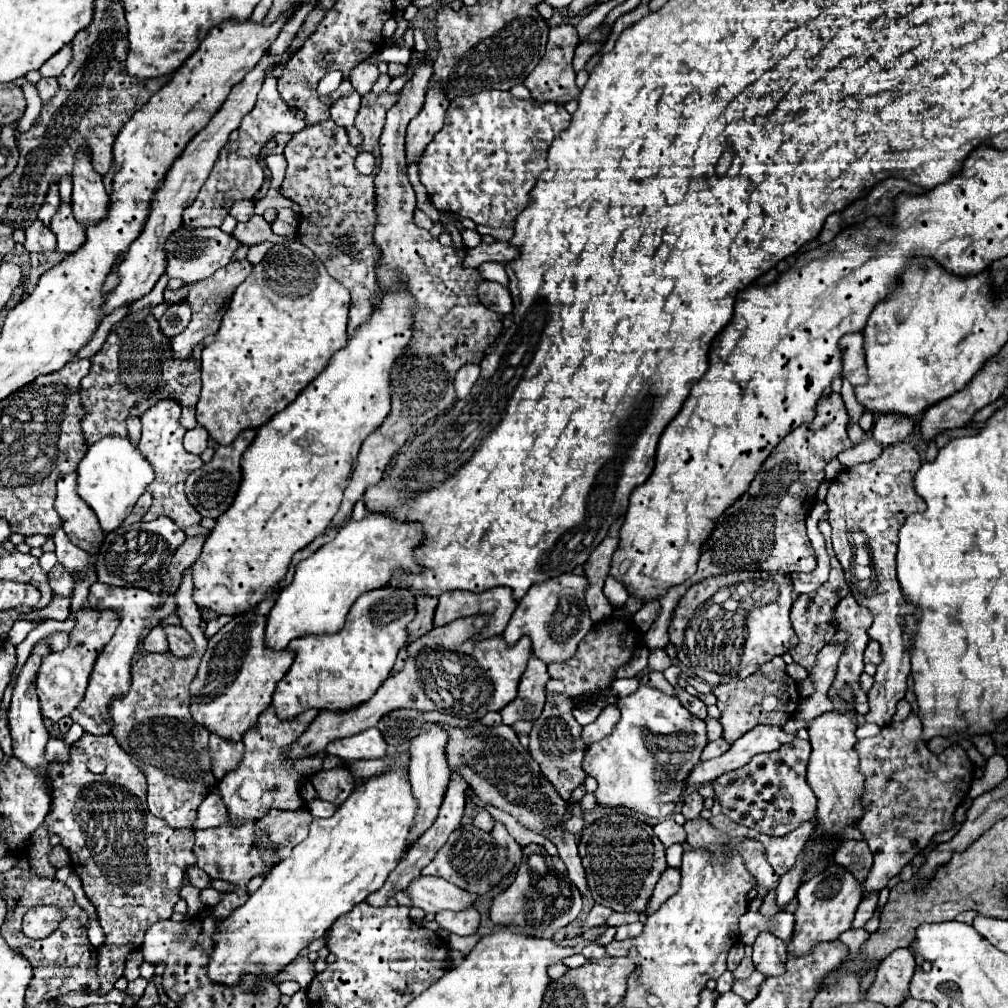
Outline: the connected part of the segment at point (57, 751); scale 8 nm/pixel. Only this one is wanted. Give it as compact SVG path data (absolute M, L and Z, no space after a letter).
M50 738L46 746L46 760L48 762L68 762L70 746L60 738Z

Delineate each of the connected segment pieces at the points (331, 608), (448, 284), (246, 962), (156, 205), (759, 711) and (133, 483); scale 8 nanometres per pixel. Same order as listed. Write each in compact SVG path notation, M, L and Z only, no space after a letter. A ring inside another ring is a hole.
M368 514L364 520L350 520L334 540L318 548L296 566L294 580L280 590L266 620L266 646L284 650L290 640L304 634L336 634L352 604L370 590L386 586L396 570L420 572L412 550L422 542L422 524L396 522L386 514Z
M412 50L412 58L406 64L412 72L406 86L400 90L400 98L388 110L386 126L380 138L382 164L376 176L376 226L374 226L374 244L380 250L378 260L378 290L372 296L372 306L380 304L380 298L396 286L396 282L404 282L408 292L412 294L414 306L414 326L412 326L412 342L396 360L390 378L390 394L392 408L386 420L364 440L362 450L358 454L358 464L354 468L352 480L344 490L344 500L340 510L336 512L330 526L342 524L346 516L352 514L354 504L364 496L366 488L378 484L384 468L390 464L394 454L416 434L416 430L428 422L432 422L442 410L452 406L456 400L454 376L464 364L480 364L484 358L484 350L494 344L496 336L502 330L502 318L482 306L478 298L478 286L484 282L476 268L464 268L464 248L454 250L452 246L444 248L428 230L422 230L414 224L412 212L416 210L416 194L406 174L406 152L404 152L404 136L408 122L418 114L420 106L424 106L426 84L432 76L430 58Z
M394 752L390 758L392 768L388 774L368 778L362 786L356 786L332 818L314 818L310 834L300 842L294 852L278 862L264 878L264 884L248 898L248 902L236 908L214 934L214 952L208 960L208 978L214 984L234 986L244 974L278 974L286 968L302 948L312 940L318 940L330 930L330 926L342 914L350 912L368 894L380 890L388 874L398 866L398 860L406 852L406 838L416 814L416 798L410 792L408 782L408 752Z
M268 52L254 66L254 70L250 70L244 76L244 80L238 82L230 90L230 94L228 94L226 102L222 104L222 108L212 116L212 120L206 124L206 128L200 130L192 138L192 142L188 142L188 146L182 152L182 156L174 162L174 166L170 168L166 180L160 186L160 190L154 194L152 210L150 210L148 222L144 226L144 232L140 234L138 240L132 242L128 254L124 256L124 260L118 266L120 284L118 284L118 288L112 290L112 294L108 294L108 300L102 306L104 314L110 314L112 310L124 306L130 300L138 300L138 298L146 296L154 288L158 278L164 274L164 242L182 226L182 212L184 212L184 208L194 202L196 194L200 192L200 186L206 182L206 178L208 178L208 174L210 174L210 170L212 170L212 166L214 166L214 162L218 158L218 152L228 142L230 132L234 132L240 126L244 114L248 114L252 110L252 106L256 104L256 94L260 92L260 86L264 84L264 78L268 76L268 70L272 66L274 66L274 56Z
M776 656L774 660L766 662L760 666L760 670L756 670L752 676L744 678L744 680L732 680L728 684L720 684L714 688L714 694L718 698L716 706L720 708L720 718L718 722L722 724L722 738L730 744L734 744L742 734L746 734L748 730L752 730L758 724L786 724L794 714L796 708L800 704L800 694L796 688L796 682L786 674L786 664L780 656ZM776 698L774 708L766 710L766 700Z
M106 436L100 442L92 444L88 448L86 456L80 460L76 474L78 474L78 496L94 510L104 534L116 530L124 522L124 518L132 512L136 500L144 494L146 486L154 480L154 470L152 470L152 466L148 466L148 460L144 460L140 450L136 446L132 446L132 442L128 438L122 438L122 436Z

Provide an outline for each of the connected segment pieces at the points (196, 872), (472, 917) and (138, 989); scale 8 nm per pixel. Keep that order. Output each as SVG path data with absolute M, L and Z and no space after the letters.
M192 866L192 868L188 868L186 872L188 872L188 876L190 876L190 884L192 884L192 886L196 886L196 888L200 888L200 890L210 888L212 880L210 880L208 874L204 874L204 870L200 870L198 866Z
M466 908L464 912L450 912L450 910L444 910L440 914L436 914L436 922L452 932L452 934L458 934L458 936L468 936L468 934L474 934L480 926L480 914L476 912L476 908Z
M142 977L128 983L126 991L134 998L139 999L143 996L148 982Z

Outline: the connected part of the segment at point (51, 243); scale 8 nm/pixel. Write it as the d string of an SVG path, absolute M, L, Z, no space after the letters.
M36 220L30 228L26 228L26 242L24 248L28 252L44 252L56 248L56 236L48 226L44 226L40 220Z

